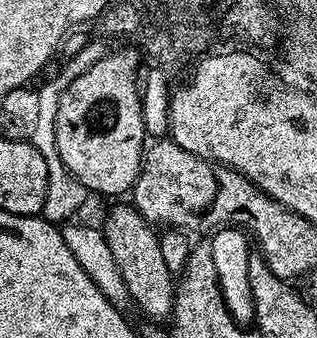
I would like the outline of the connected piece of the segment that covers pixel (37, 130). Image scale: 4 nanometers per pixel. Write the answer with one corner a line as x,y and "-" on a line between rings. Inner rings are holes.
91,39
73,56
70,56
61,71
47,83
41,87
38,86
36,93
38,95
38,114
35,122
32,125
31,133
29,134
29,142
36,147
37,151
41,153
47,165
47,187
46,194
44,195
44,203
40,214
44,220
50,221
52,224
57,225
67,220
75,211
79,210
89,198
89,191
80,180
68,171
65,163
61,160
60,152
56,147
56,117
57,107
60,105
60,96
67,89
69,83
73,79
77,79
78,75
84,74
89,67
93,67
94,63
100,62
104,55
108,53
109,45
101,39

